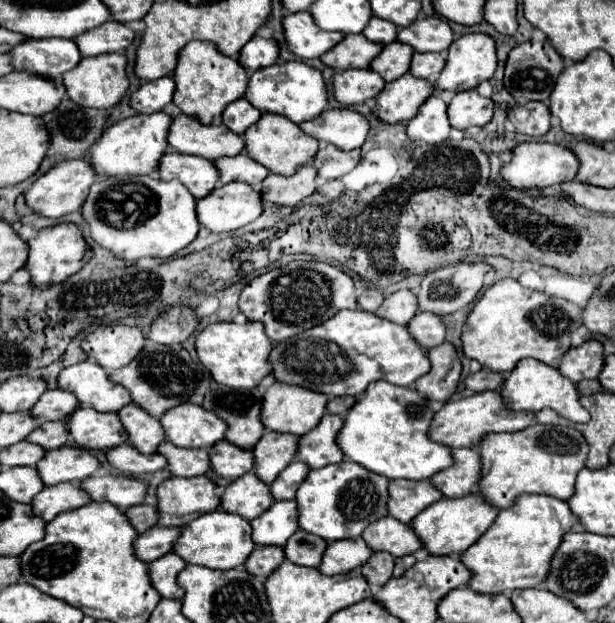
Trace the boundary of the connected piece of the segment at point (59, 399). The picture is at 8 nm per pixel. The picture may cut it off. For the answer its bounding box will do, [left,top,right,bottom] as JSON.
[29,388,79,420]

